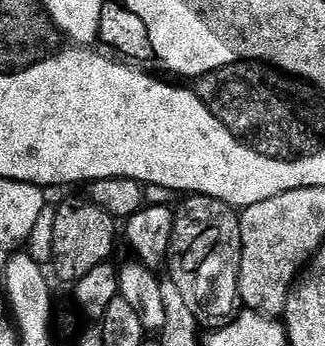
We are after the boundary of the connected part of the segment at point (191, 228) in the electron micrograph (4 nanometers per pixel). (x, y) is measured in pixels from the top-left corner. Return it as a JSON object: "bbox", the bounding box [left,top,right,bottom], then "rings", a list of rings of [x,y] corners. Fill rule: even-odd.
{"bbox":[167,194,241,325],"rings":[[[189,194],[182,200],[185,201],[175,208],[167,276],[179,286],[179,294],[183,294],[183,302],[187,302],[191,314],[202,325],[216,325],[228,321],[239,308],[241,218],[230,205],[210,196]]]}

